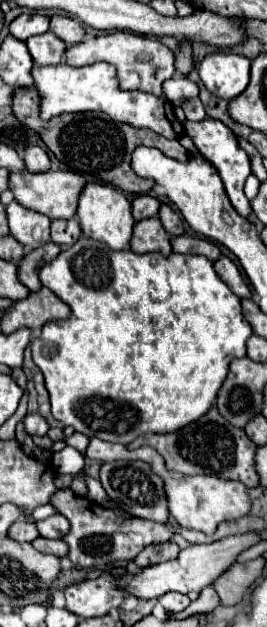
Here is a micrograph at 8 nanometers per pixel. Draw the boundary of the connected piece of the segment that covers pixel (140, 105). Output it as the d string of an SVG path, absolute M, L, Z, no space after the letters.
M99 62L81 68L69 68L67 64L57 66L35 66L33 78L37 92L41 94L41 118L49 120L57 114L73 112L105 112L115 122L125 122L133 128L155 130L165 138L179 138L183 134L183 124L173 116L173 104L167 98L157 98L147 92L123 92L119 88L119 78L113 66Z

